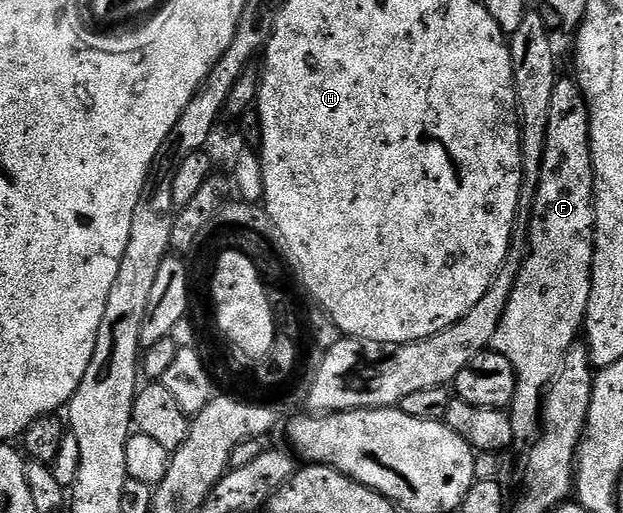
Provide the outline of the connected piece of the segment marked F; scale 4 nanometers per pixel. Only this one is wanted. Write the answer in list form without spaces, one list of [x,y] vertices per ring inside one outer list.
[[[559,78],[552,86],[552,103],[548,113],[548,138],[544,142],[544,158],[540,166],[540,186],[536,190],[536,206],[532,206],[530,249],[526,252],[518,280],[514,283],[508,306],[490,348],[504,354],[512,362],[516,374],[516,390],[509,406],[514,444],[529,446],[538,439],[542,402],[547,388],[554,383],[566,351],[579,339],[586,323],[586,307],[592,294],[594,269],[594,155],[590,153],[590,111],[586,97],[573,78]]]

